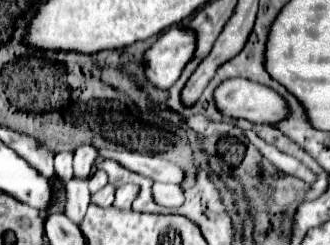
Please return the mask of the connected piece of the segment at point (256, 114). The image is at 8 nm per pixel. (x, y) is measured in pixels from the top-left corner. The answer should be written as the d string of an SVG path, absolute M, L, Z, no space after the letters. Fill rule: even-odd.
M227 79L215 91L217 109L237 119L275 125L289 117L287 101L261 83L249 79Z

